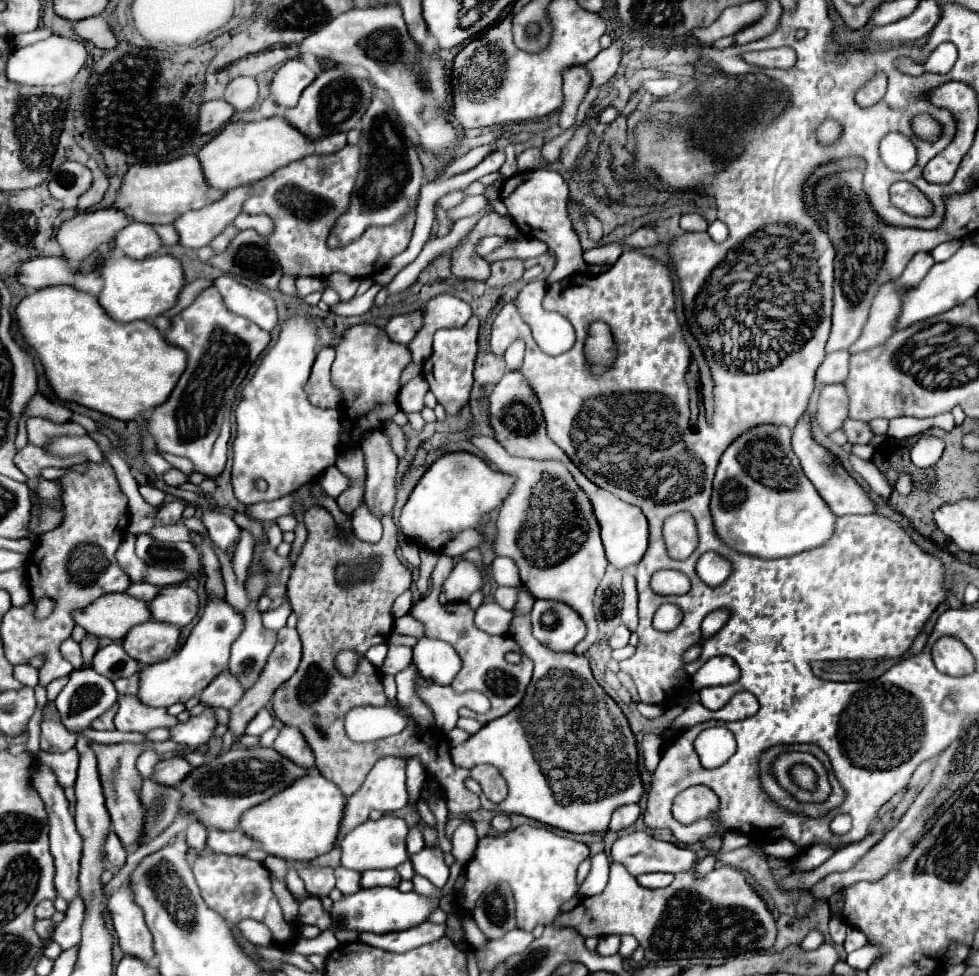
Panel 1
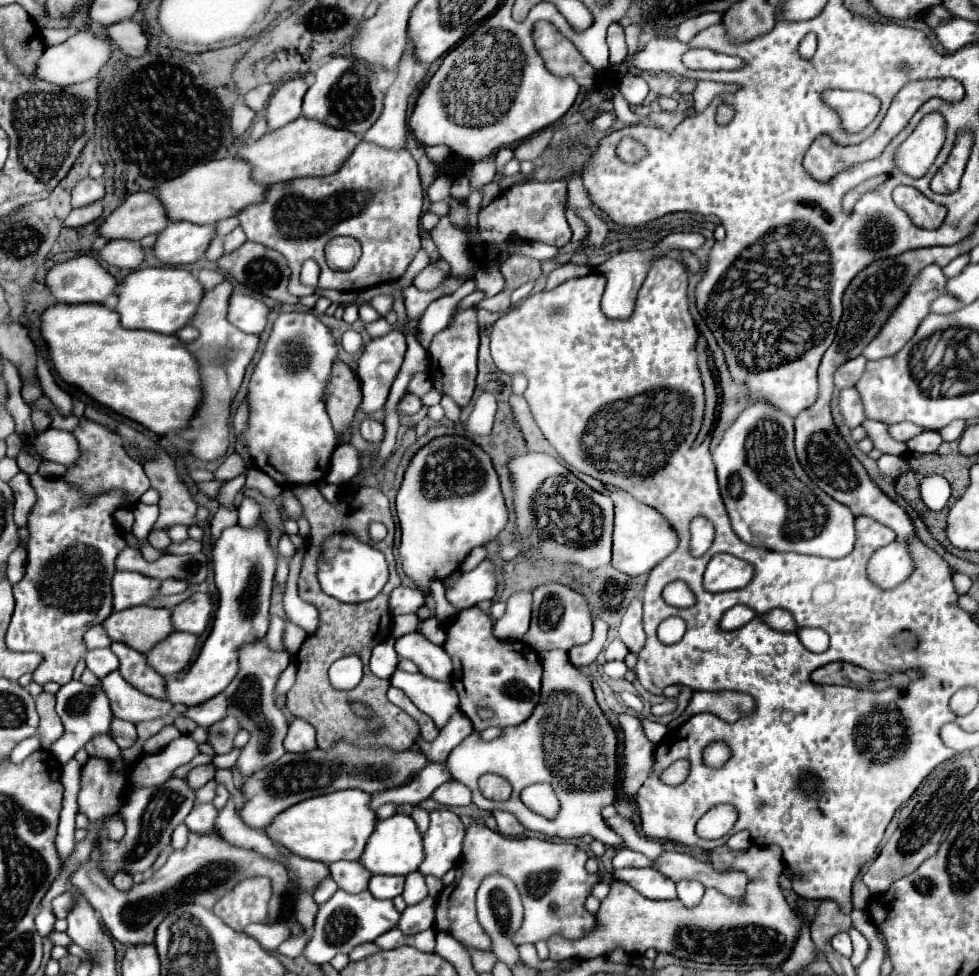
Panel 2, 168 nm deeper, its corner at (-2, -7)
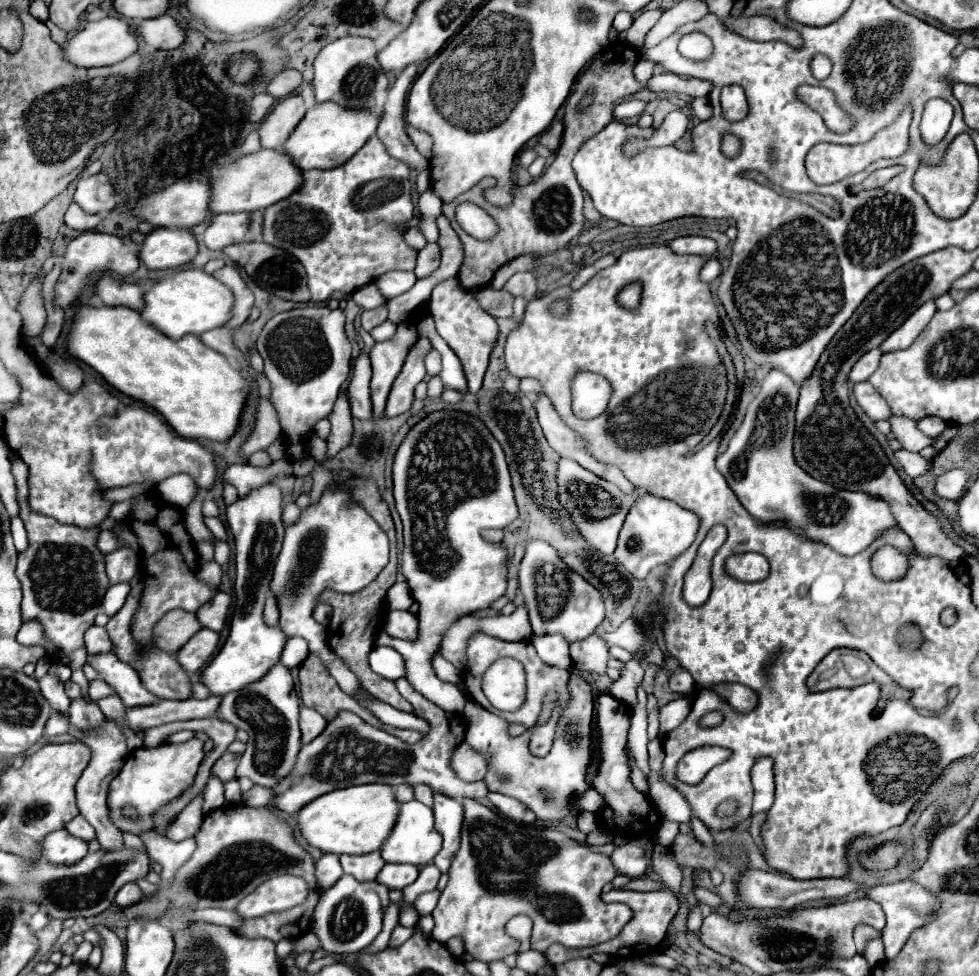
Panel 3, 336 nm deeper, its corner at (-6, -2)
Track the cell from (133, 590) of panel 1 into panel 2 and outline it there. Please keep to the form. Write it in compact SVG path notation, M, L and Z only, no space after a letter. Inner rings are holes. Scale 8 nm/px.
M162 582L158 594L160 596L172 596L172 594L182 594L188 588L186 582Z

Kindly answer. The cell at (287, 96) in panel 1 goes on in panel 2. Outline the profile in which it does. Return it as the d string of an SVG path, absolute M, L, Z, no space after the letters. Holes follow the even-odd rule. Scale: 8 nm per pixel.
M292 78L284 82L280 88L276 88L268 100L268 128L280 128L288 122L296 120L300 116L302 98L308 90L308 84L304 78Z

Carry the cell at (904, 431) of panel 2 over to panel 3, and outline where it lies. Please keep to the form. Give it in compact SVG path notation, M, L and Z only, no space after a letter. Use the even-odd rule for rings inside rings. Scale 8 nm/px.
M924 417L922 421L918 421L918 427L922 433L926 435L940 435L946 429L946 423L940 421L940 417Z

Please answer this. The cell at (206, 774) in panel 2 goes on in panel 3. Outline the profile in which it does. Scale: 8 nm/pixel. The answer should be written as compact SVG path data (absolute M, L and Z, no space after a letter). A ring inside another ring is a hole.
M224 753L216 765L212 767L212 773L216 777L220 777L222 781L230 781L236 777L236 767L238 767L238 761L240 761L240 755L234 755L234 753Z

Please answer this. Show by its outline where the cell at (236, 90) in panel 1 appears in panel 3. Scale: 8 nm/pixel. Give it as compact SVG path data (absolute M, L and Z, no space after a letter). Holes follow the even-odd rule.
M284 69L282 73L278 73L266 87L266 93L272 93L276 99L284 99L292 93L298 91L298 87L302 85L304 77L300 71L294 69Z

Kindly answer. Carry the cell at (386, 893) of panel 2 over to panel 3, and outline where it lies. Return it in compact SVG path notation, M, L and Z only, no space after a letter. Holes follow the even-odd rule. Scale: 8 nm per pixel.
M386 863L384 869L378 873L376 881L386 885L388 889L404 889L418 877L418 867L416 865L394 865Z

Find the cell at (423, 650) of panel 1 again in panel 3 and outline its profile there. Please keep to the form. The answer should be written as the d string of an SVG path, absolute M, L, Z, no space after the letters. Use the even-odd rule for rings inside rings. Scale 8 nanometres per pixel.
M388 611L384 631L392 637L412 641L412 639L416 639L416 633L418 633L418 621L408 611Z

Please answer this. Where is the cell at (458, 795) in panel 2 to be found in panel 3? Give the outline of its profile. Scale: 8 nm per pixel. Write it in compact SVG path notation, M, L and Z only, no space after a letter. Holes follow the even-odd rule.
M398 679L396 689L412 705L414 715L430 723L430 731L426 737L422 737L414 745L408 745L398 737L364 723L352 711L338 711L338 715L332 721L328 721L326 729L312 743L302 745L296 769L274 789L272 799L274 807L286 813L298 813L304 805L308 805L310 801L314 801L324 793L360 783L388 783L388 785L428 783L434 791L448 793L448 797L456 799L486 797L488 793L486 781L474 781L474 783L462 781L450 767L450 759L456 747L464 741L464 729L466 729L464 717L460 713L448 713L440 709L424 695L420 695L406 679Z

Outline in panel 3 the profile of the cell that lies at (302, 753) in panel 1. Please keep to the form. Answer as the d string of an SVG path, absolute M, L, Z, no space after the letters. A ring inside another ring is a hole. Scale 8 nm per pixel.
M304 705L300 707L300 731L304 743L310 743L316 735L324 731L324 727L326 727L326 719L318 711Z

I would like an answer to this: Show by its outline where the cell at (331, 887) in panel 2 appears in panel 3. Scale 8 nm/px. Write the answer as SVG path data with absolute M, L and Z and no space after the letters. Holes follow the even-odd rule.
M324 855L322 859L316 861L316 873L318 873L318 881L322 889L328 889L330 885L334 885L340 877L342 877L342 869L340 869L340 861L338 855Z

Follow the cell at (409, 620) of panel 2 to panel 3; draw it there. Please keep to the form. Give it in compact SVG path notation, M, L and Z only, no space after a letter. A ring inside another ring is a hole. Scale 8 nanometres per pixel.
M440 409L440 411L434 411L434 413L428 413L426 417L422 417L404 437L404 441L400 443L398 451L396 451L396 457L394 457L394 465L392 465L392 481L394 481L394 499L396 499L396 511L404 523L404 551L402 551L402 575L406 577L406 583L410 587L410 593L414 597L414 601L420 605L418 609L418 637L414 641L400 641L396 637L388 637L386 632L378 633L376 637L376 645L388 645L392 649L396 649L404 661L406 661L406 679L414 685L416 691L420 691L424 697L430 697L432 703L436 703L444 711L452 713L462 713L464 711L464 705L466 705L466 699L462 695L462 691L458 689L457 684L452 684L444 681L440 681L432 669L432 659L434 655L438 653L440 649L440 643L442 643L442 637L446 635L446 631L450 629L450 625L454 625L456 619L464 617L464 615L470 615L470 613L476 613L476 611L482 611L482 609L488 609L498 597L502 597L506 593L506 561L508 561L508 553L504 549L504 545L500 543L490 543L482 537L482 531L484 529L502 529L502 527L508 527L516 517L518 517L518 507L514 503L514 493L512 493L512 485L510 485L510 473L508 473L508 465L506 465L506 459L504 459L504 451L500 449L500 443L492 437L492 433L488 431L488 427L474 415L470 413L462 413L462 411L454 411L454 409Z

